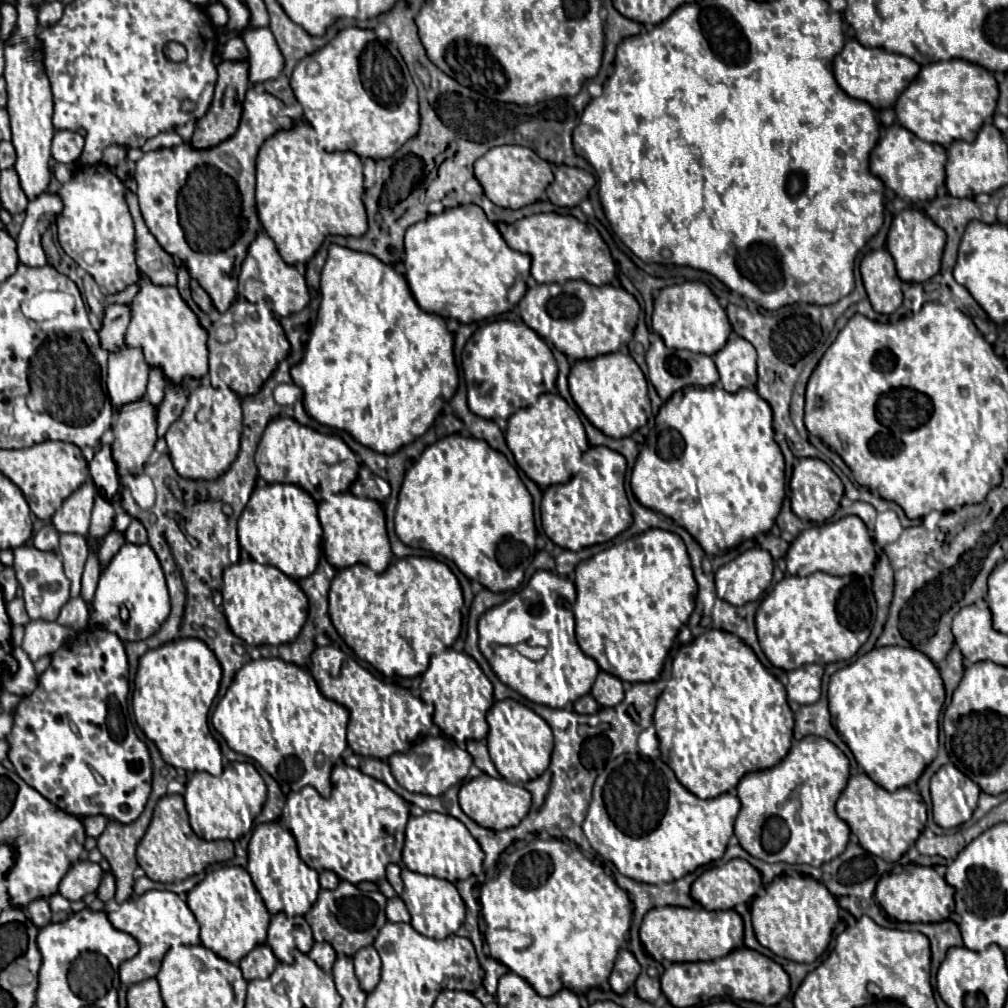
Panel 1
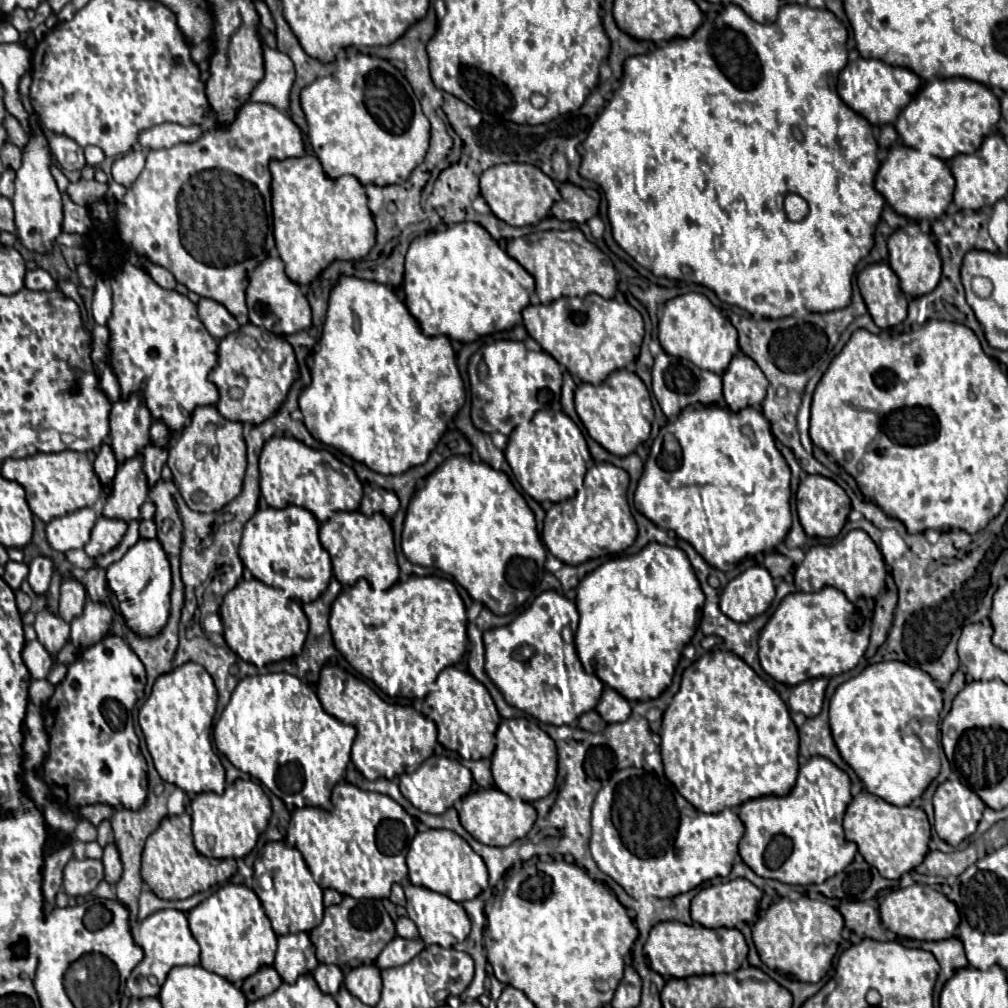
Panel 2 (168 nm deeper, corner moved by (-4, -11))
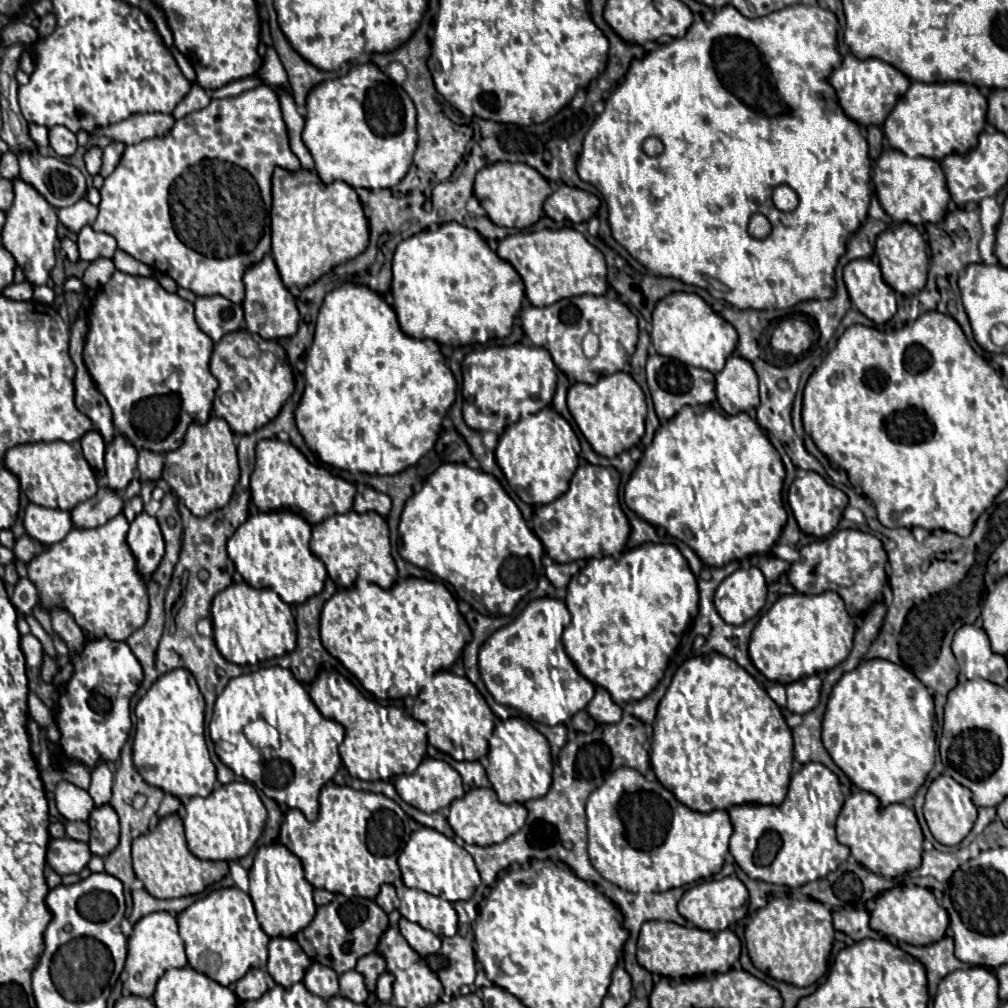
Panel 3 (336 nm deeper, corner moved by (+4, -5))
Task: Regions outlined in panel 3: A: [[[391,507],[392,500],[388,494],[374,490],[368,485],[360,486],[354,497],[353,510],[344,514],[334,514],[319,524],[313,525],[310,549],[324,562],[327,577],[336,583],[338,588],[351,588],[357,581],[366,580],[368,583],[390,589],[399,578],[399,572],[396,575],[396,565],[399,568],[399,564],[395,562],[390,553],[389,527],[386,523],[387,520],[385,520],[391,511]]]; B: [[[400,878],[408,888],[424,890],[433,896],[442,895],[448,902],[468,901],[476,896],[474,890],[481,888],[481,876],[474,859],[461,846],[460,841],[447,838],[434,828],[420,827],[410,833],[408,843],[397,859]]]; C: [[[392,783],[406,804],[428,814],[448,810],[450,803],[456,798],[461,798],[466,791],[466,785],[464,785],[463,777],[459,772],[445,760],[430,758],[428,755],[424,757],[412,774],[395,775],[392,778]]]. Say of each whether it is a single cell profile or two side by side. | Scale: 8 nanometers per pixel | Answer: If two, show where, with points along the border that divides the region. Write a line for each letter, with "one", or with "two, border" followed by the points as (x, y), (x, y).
A: two, border (353, 510), (359, 513), (373, 510), (384, 517)
B: one
C: one

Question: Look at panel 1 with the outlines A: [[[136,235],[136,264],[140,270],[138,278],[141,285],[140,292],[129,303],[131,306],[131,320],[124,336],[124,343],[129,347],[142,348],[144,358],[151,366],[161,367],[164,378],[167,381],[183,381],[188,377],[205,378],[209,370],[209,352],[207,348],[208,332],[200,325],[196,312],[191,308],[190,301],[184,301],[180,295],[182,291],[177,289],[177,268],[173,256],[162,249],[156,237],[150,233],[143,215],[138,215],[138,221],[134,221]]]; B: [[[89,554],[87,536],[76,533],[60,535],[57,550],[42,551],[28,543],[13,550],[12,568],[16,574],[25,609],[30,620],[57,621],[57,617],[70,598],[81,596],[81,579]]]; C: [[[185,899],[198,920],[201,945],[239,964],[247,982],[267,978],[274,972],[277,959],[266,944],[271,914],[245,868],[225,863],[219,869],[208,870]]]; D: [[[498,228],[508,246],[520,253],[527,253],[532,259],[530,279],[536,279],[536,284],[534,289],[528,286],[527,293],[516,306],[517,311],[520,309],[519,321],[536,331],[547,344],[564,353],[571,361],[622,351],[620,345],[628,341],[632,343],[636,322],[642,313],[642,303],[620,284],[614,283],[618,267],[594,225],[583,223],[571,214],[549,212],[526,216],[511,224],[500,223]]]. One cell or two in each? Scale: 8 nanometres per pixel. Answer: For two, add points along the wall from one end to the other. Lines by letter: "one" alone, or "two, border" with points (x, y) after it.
A: two, border (141, 275), (144, 275), (153, 284), (176, 286)
B: two, border (56, 551), (63, 565), (64, 574), (70, 583), (69, 594), (71, 597)
C: two, border (265, 944), (257, 944), (239, 963)
D: two, border (613, 283), (596, 285), (582, 279), (568, 279), (562, 284), (555, 282), (536, 284)

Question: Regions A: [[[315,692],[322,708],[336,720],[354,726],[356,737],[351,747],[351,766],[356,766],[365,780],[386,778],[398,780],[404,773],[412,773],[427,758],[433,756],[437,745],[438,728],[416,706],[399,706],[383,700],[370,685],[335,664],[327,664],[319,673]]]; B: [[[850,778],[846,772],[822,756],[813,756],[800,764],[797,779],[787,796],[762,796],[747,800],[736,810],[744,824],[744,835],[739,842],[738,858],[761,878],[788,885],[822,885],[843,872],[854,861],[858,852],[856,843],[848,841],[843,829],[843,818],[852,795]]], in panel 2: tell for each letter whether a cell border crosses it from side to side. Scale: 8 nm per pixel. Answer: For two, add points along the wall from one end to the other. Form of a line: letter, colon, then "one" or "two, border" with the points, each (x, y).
A: one
B: one

